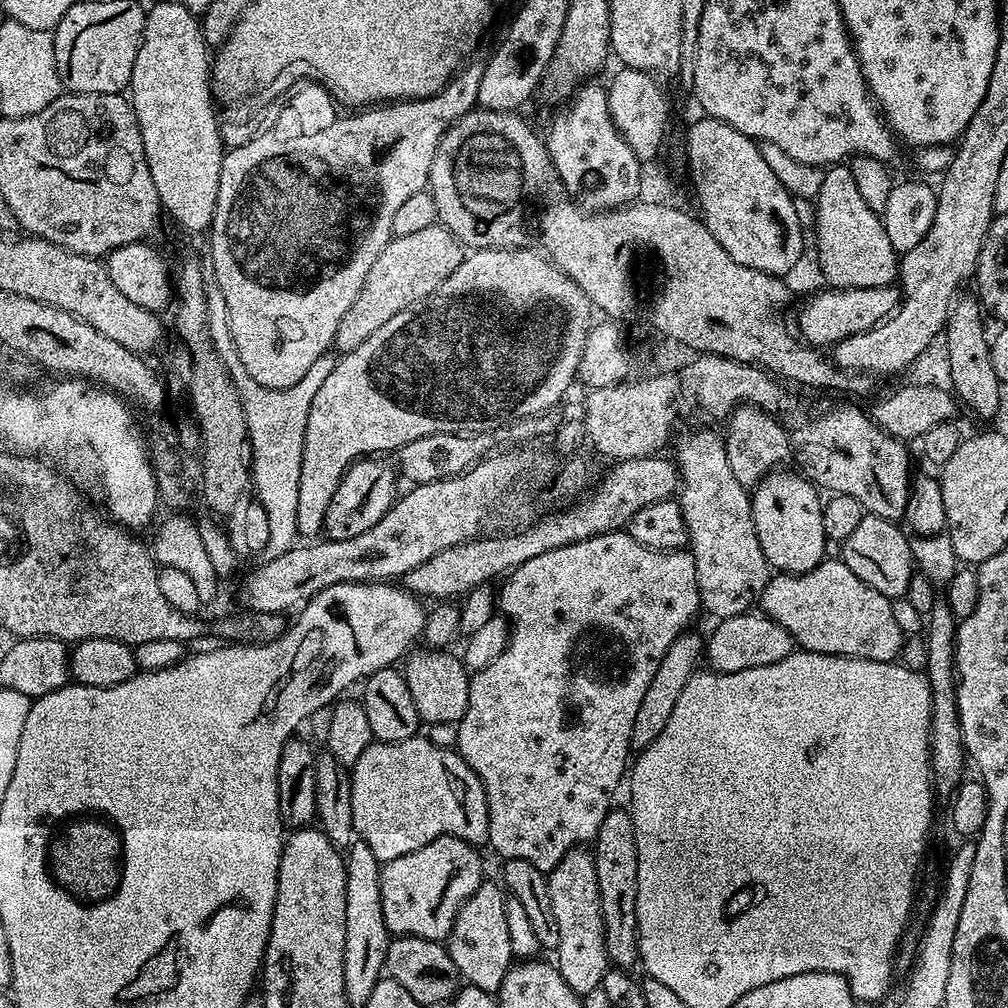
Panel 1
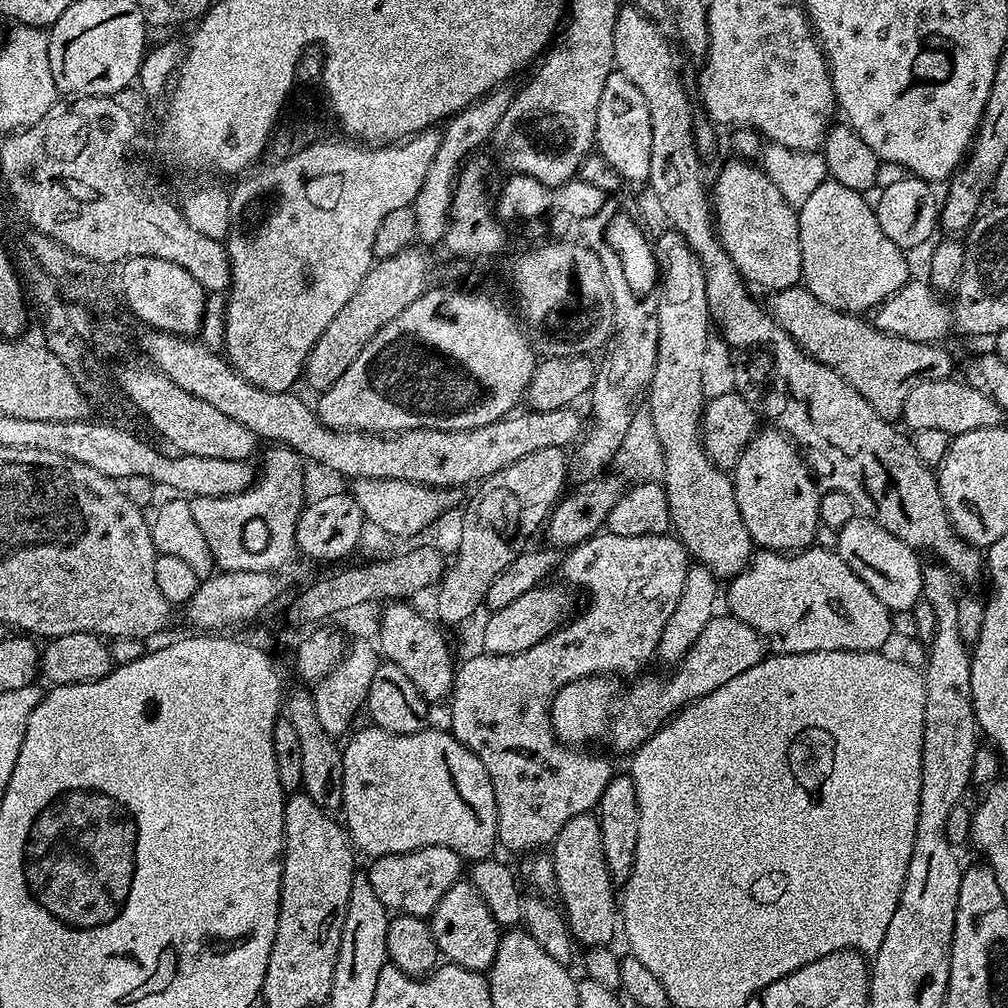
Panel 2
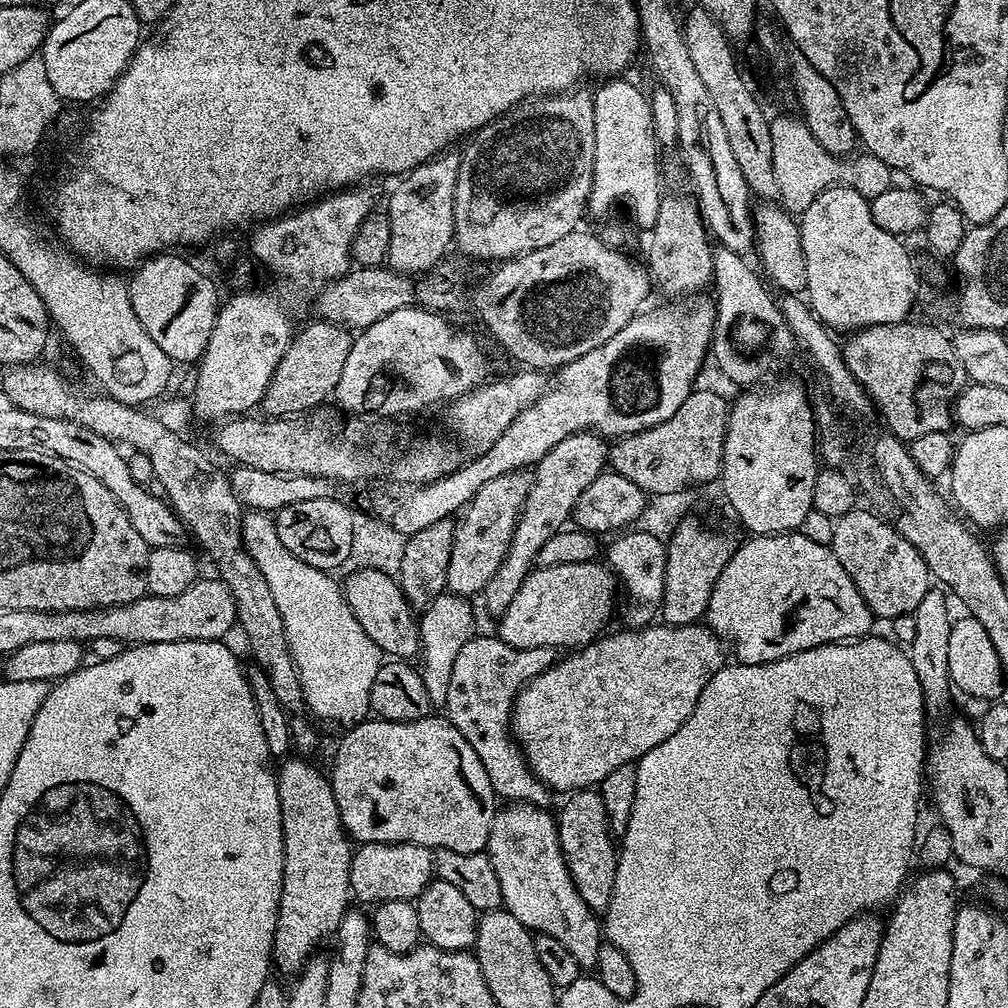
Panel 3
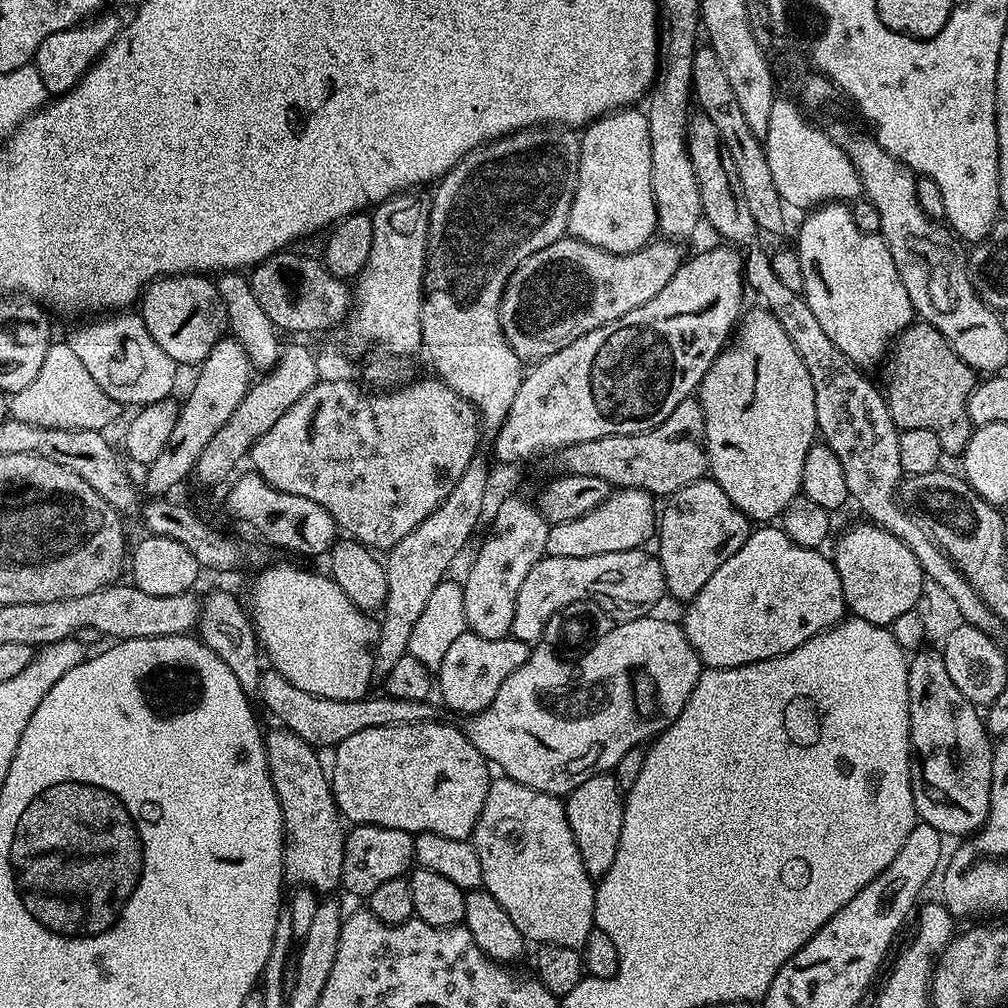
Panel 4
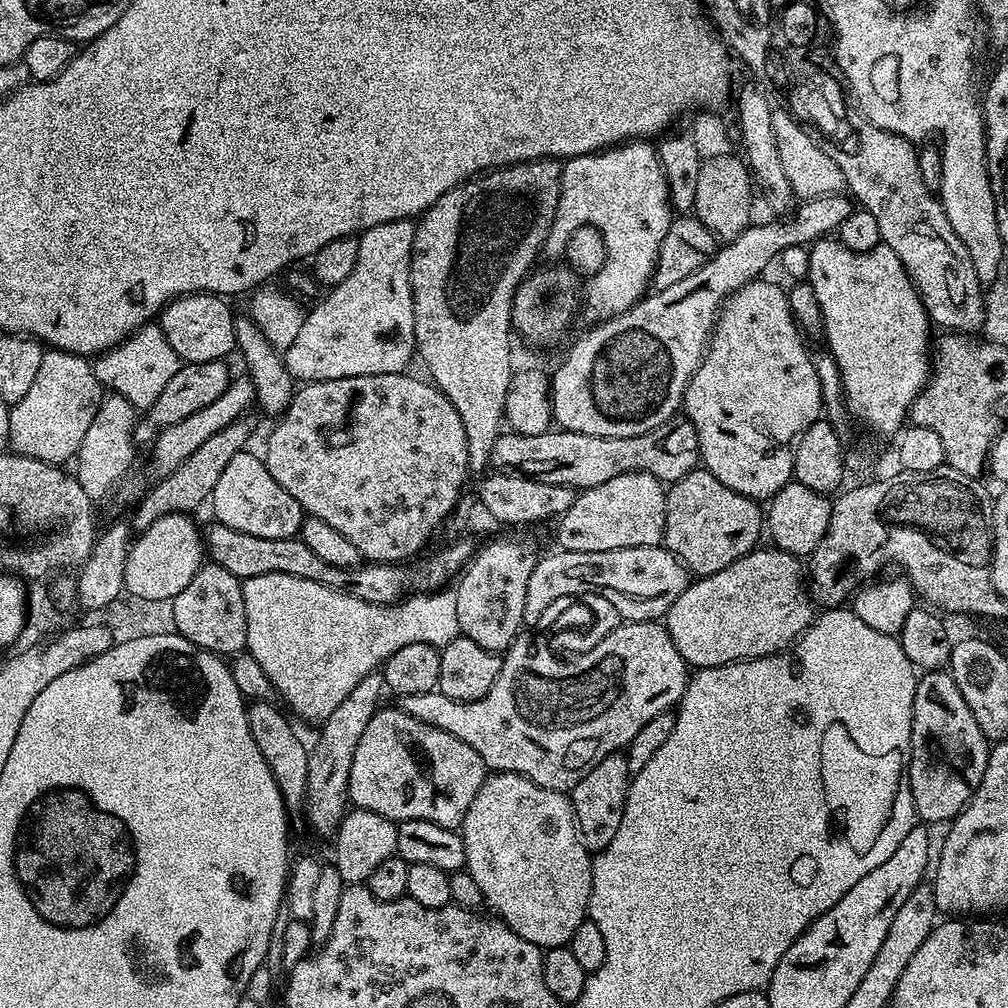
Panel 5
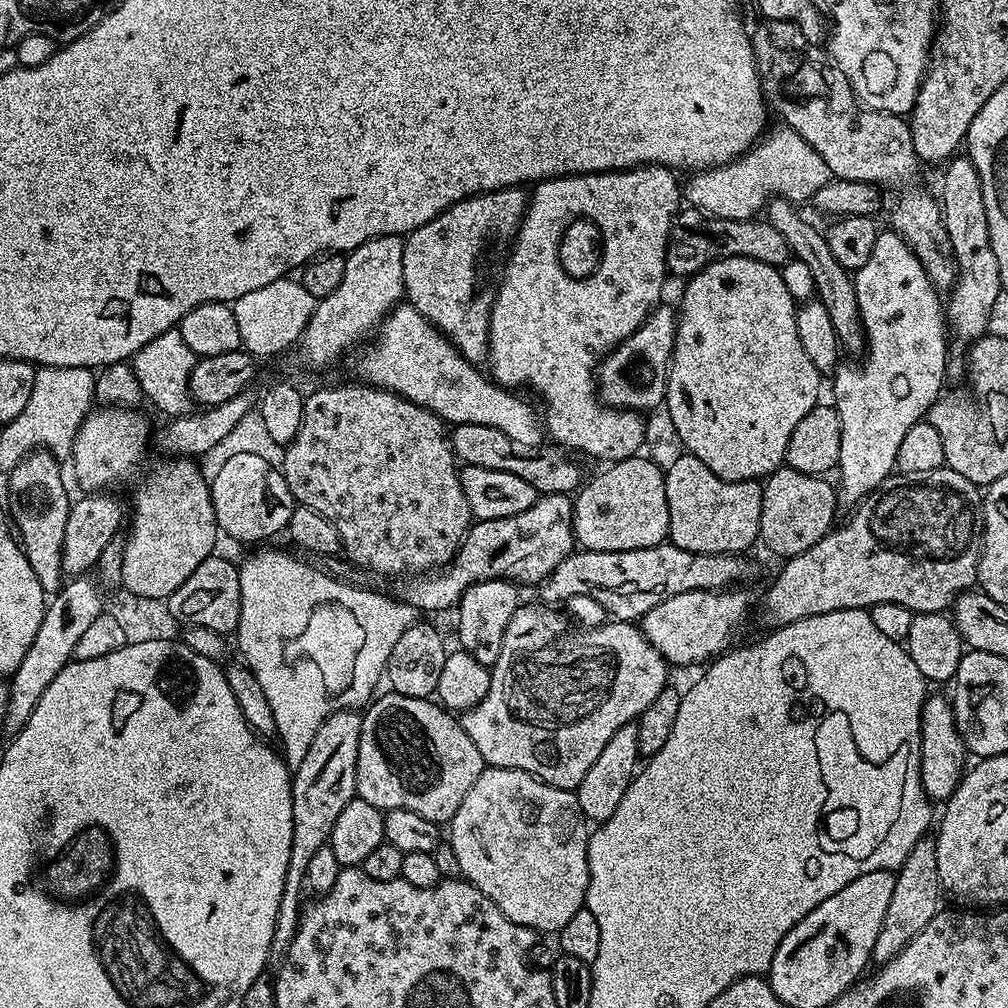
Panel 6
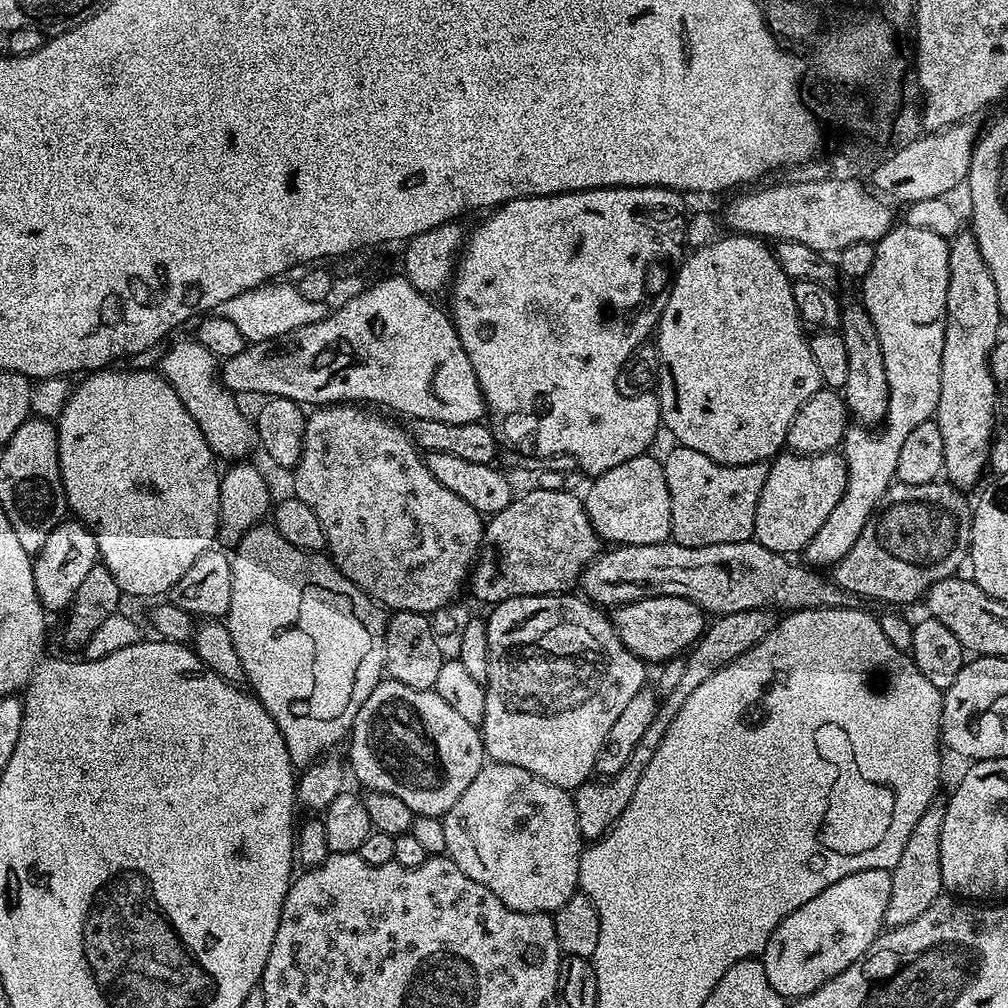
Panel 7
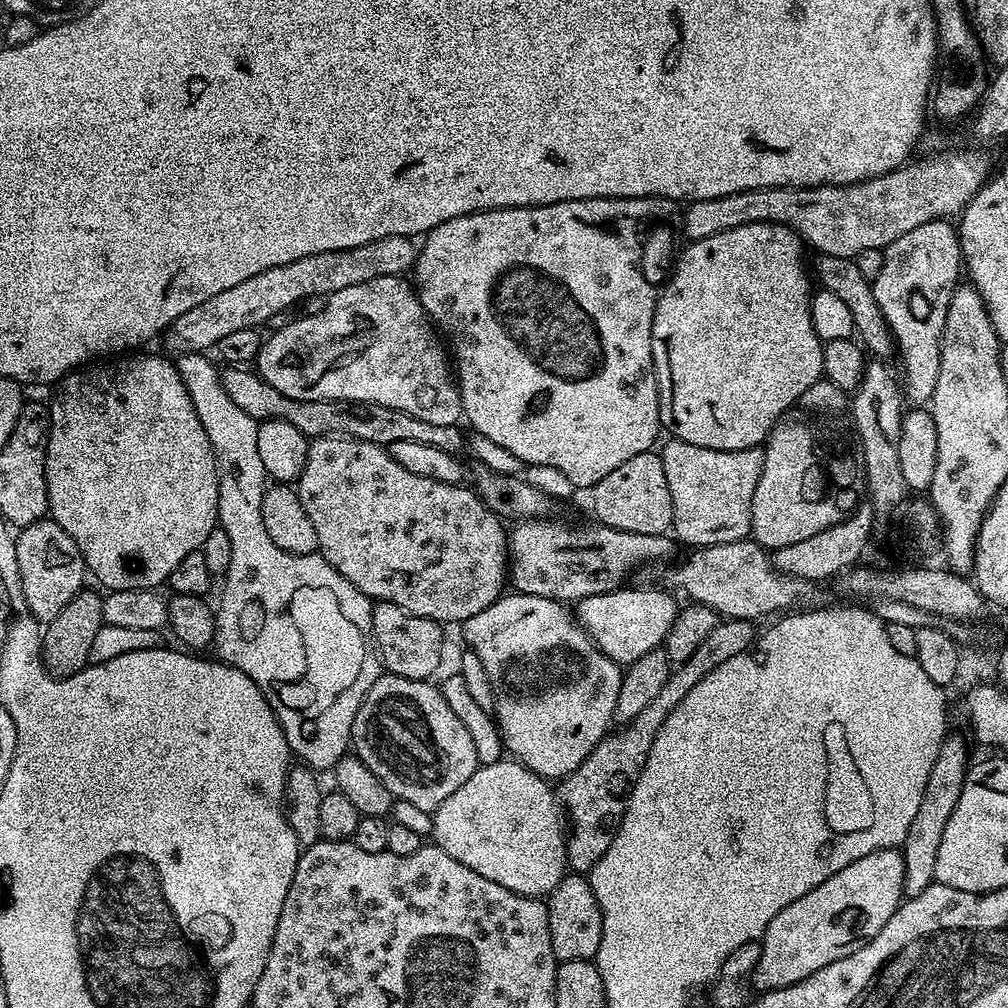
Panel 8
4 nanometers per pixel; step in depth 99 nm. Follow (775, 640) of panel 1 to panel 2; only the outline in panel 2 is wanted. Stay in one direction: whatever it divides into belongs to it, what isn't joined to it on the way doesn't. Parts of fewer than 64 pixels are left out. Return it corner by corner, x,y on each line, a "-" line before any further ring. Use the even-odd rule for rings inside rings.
717,614
710,622
706,622
706,630
698,634
698,640
680,663
671,669
672,676
663,680
660,676
641,675
633,679
629,688
623,688
619,679
611,675
590,676
583,680
575,680
558,690
558,694
552,699
552,731
556,733
556,739
562,744
569,746
588,746
591,740
609,740
612,748
616,752
635,753
636,749
642,747
656,731
664,724
667,724
681,708
692,704
698,698
718,690
718,686
726,686
730,678
738,678
738,674
743,674
745,670
750,670
750,666
758,666
766,655
766,645
763,638
746,622
739,620
737,616
731,614

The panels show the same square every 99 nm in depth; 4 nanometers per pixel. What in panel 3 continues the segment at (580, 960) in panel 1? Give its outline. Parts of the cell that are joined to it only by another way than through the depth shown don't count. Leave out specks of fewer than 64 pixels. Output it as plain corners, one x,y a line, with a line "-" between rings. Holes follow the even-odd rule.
582,788
579,792
571,793
565,800
568,801
561,806
556,816
558,842
562,846
572,881
582,894
582,902
586,902
586,906
590,906
593,912
603,914
614,890
618,859
617,845
612,845
614,833
609,828
606,808
599,791
592,788

